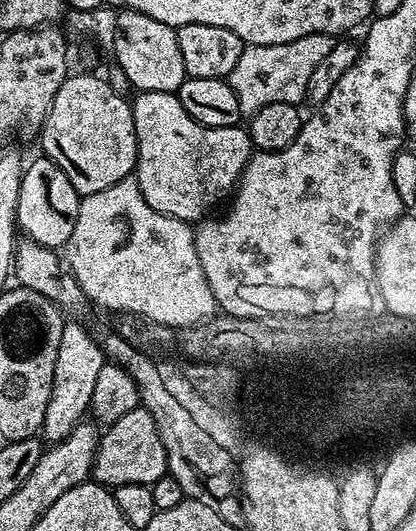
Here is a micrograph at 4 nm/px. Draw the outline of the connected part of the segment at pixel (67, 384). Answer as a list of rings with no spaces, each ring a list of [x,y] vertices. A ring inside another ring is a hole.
[[[66,322],[63,337],[59,337],[59,353],[55,353],[55,377],[51,385],[51,401],[47,401],[47,413],[43,417],[39,435],[46,444],[63,441],[86,418],[91,405],[91,392],[95,389],[95,377],[106,362],[105,353],[93,340],[92,334],[77,323]]]

